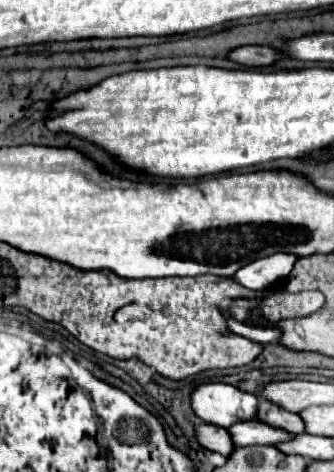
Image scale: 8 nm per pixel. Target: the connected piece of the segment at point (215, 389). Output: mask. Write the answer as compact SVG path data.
M202 384L192 394L192 408L198 418L202 418L208 424L216 424L222 428L230 428L238 422L256 420L258 418L258 398L252 392L242 392L240 388L232 384Z

